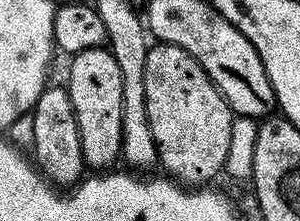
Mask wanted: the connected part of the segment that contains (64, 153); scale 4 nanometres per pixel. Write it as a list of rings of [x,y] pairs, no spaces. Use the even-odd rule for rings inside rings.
[[[47,86],[40,93],[34,110],[29,116],[30,135],[34,138],[33,162],[49,182],[59,189],[70,189],[82,182],[86,158],[82,155],[80,129],[72,109],[72,97],[65,86]]]

